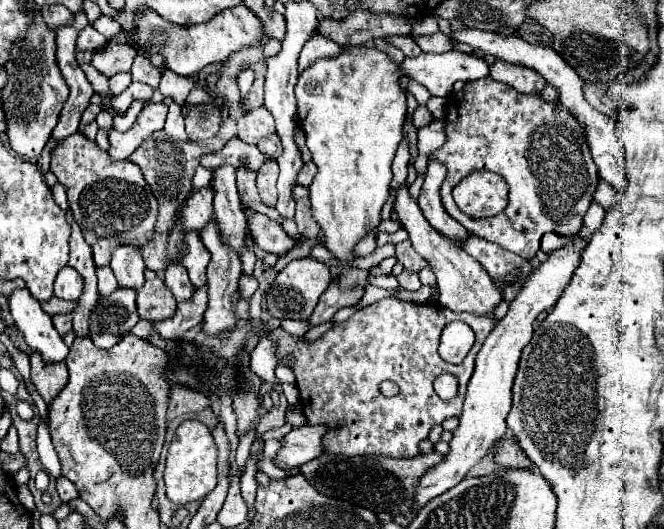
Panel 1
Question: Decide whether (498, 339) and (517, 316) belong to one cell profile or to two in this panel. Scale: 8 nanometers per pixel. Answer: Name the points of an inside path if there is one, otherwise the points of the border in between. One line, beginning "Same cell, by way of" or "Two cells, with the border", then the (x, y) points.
Same cell, by way of (500, 341)

